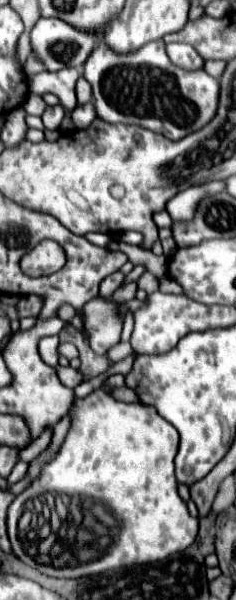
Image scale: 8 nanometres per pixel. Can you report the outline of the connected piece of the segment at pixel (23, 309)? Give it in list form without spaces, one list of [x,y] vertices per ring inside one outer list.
[[[25,295],[25,297],[21,297],[19,303],[17,303],[17,315],[19,315],[19,319],[23,319],[23,317],[37,317],[39,311],[41,311],[41,305],[43,305],[43,301],[37,295]]]

